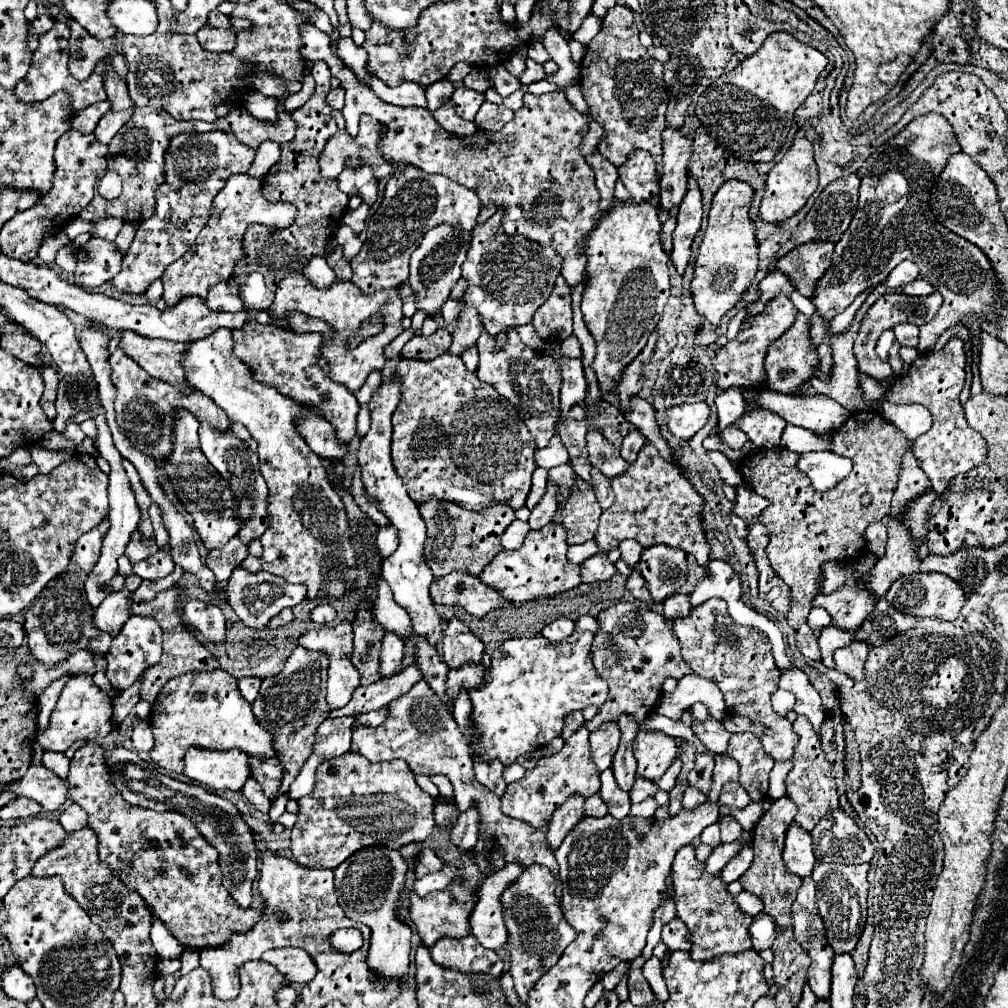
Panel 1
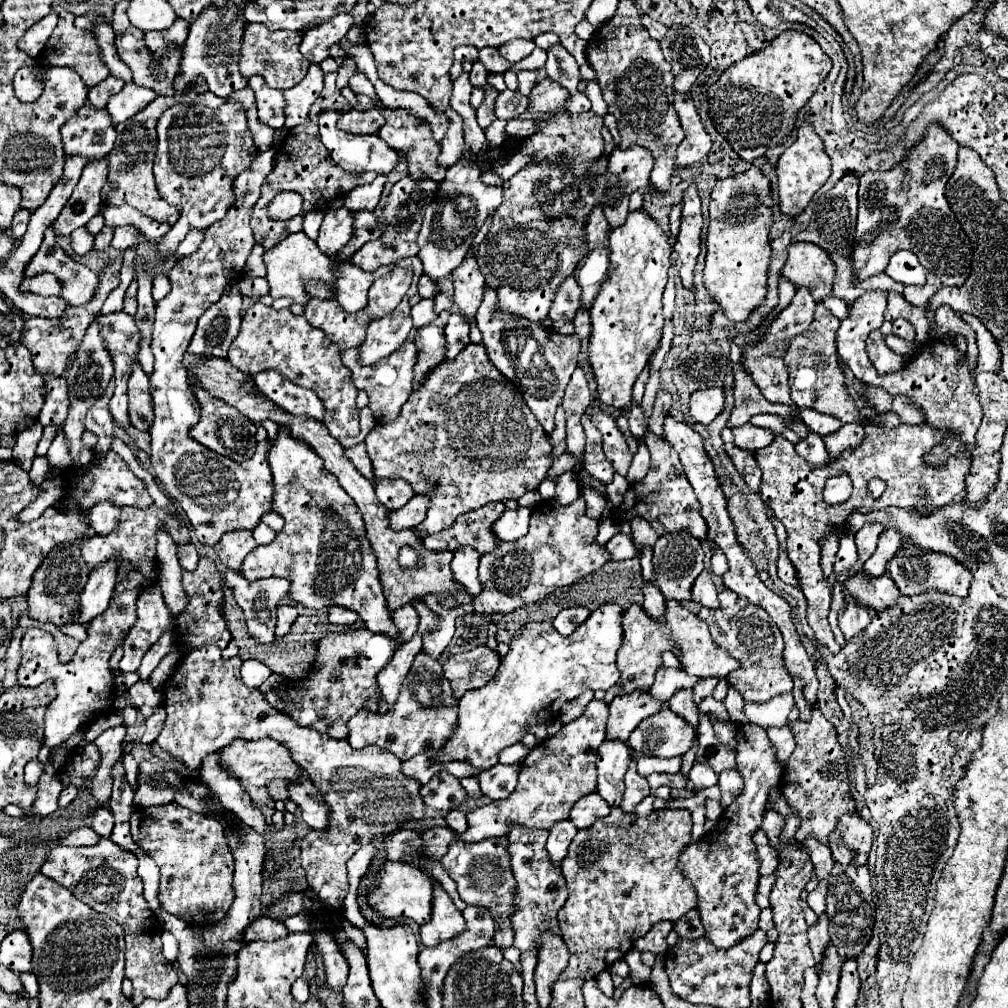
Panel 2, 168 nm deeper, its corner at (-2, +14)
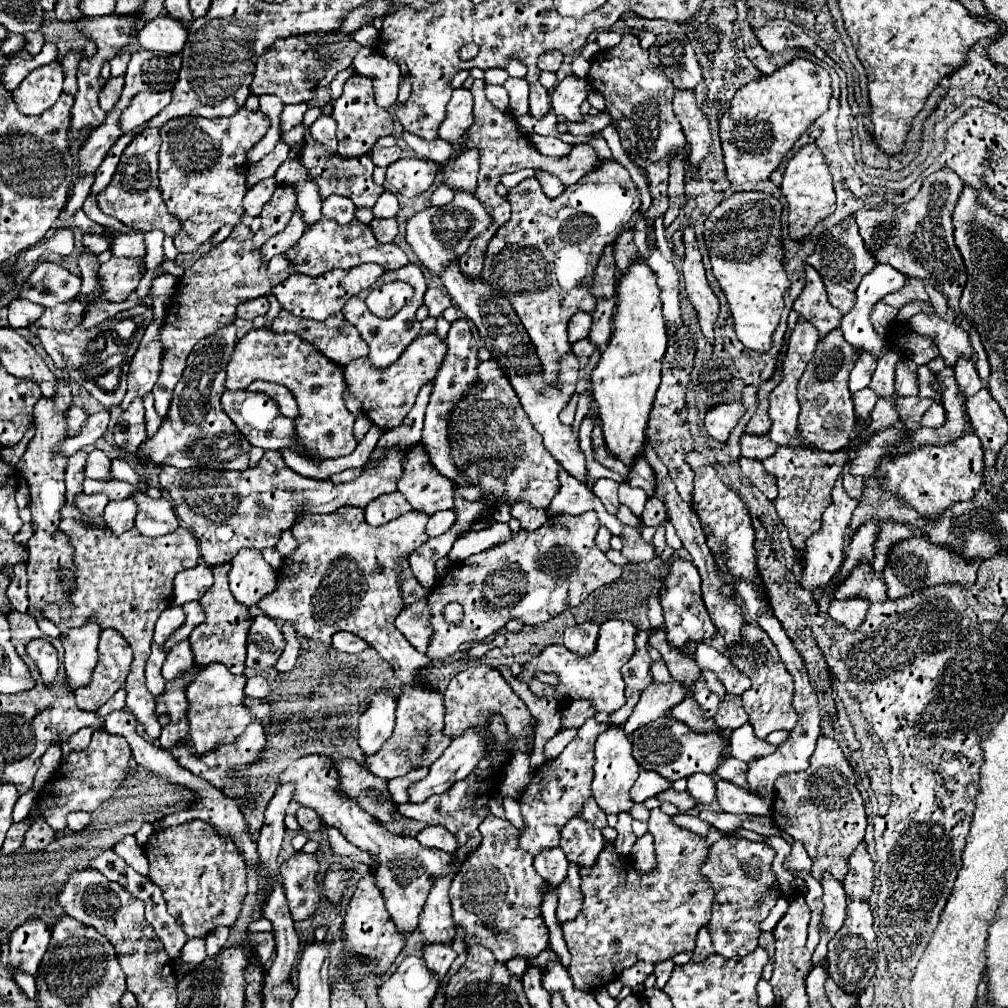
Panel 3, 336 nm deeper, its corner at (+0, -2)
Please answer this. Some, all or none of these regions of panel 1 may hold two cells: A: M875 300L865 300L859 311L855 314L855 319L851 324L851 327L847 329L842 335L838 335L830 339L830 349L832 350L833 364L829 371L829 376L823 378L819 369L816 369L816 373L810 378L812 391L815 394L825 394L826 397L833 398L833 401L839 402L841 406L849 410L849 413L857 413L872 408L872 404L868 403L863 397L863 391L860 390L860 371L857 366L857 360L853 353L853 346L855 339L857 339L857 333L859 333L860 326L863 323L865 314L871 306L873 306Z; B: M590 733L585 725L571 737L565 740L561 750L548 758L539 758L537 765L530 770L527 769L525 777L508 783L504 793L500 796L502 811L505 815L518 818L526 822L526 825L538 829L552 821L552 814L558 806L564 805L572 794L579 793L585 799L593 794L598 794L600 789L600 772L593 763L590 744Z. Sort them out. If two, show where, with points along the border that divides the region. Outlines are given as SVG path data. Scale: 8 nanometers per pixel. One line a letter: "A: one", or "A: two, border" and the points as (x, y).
A: one
B: one

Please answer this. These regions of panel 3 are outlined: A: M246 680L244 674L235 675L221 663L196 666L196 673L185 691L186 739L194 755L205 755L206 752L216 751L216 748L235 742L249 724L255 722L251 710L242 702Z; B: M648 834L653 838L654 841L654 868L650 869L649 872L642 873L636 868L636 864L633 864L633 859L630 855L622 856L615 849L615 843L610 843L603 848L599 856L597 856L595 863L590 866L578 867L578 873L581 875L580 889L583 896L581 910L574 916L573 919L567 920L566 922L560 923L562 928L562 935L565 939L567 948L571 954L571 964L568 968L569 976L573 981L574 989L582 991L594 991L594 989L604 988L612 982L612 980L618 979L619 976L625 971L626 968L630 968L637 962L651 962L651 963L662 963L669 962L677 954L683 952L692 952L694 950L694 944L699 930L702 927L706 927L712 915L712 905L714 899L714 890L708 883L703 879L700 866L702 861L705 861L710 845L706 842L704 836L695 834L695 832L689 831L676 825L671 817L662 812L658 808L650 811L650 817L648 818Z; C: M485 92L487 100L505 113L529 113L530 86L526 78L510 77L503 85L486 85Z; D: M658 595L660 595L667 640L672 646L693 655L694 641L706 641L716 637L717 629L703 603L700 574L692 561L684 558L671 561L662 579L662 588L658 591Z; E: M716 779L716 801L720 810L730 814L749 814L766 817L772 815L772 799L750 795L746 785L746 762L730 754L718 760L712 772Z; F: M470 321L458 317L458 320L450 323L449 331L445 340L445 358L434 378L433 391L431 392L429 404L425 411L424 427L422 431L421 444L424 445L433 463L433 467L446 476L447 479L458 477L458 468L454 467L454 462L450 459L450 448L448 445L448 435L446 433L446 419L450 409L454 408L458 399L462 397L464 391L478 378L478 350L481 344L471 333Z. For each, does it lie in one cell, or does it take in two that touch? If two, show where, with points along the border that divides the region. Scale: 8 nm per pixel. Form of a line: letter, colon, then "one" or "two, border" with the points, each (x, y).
A: one
B: one
C: two, border (503, 85), (507, 94), (510, 113)
D: one
E: two, border (716, 779), (726, 779), (746, 788)
F: one

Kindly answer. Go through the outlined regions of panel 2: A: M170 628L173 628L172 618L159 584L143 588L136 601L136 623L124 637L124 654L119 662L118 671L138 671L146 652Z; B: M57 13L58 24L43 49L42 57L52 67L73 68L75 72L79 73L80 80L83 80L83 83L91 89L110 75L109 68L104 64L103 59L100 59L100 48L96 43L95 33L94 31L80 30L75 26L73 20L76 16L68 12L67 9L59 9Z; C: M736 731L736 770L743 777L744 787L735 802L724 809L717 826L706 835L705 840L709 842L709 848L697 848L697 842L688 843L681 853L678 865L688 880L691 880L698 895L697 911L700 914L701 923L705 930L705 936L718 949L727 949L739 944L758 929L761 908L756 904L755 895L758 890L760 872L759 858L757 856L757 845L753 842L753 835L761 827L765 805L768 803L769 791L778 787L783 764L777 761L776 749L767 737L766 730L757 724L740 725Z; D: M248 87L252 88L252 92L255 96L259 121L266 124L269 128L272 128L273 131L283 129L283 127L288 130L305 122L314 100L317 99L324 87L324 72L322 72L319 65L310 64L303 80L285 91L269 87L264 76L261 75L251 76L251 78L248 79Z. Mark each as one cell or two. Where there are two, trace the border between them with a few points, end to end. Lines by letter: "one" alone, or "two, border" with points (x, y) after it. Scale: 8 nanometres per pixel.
A: one
B: one
C: one
D: two, border (283, 91), (284, 109), (284, 126)

